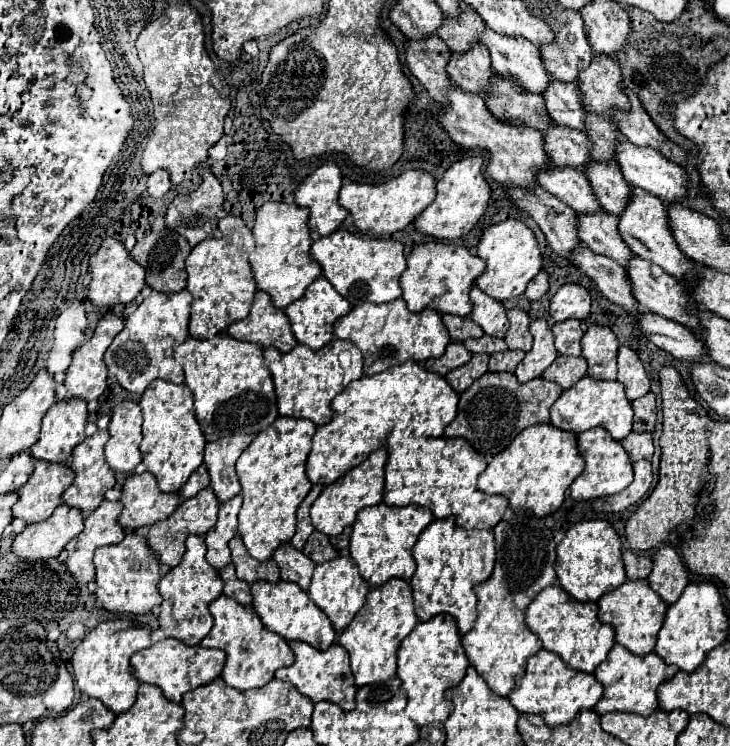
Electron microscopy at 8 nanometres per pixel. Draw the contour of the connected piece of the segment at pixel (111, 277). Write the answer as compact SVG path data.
M104 239L100 249L90 257L92 281L88 285L88 299L98 307L112 307L116 303L130 303L144 287L144 269L134 263L124 243L116 239Z

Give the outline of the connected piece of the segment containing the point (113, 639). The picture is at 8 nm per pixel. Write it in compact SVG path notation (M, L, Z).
M130 617L104 621L96 629L92 629L82 643L76 647L72 655L72 669L76 685L82 693L100 699L112 713L128 711L136 701L138 679L134 677L134 667L130 665L130 657L136 651L148 649L152 645L152 629L136 625Z

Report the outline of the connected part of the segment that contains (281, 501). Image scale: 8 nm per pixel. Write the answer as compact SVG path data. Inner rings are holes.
M278 417L268 429L256 435L236 463L244 497L238 515L238 531L248 553L258 561L270 559L276 547L288 543L294 535L296 509L312 487L310 479L306 477L306 459L314 433L316 425L308 419Z

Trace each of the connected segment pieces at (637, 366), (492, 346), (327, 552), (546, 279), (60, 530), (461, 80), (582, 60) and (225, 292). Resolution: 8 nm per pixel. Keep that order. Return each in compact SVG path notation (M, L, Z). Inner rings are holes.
M620 347L618 353L618 381L626 385L626 397L630 401L646 395L650 391L650 379L638 357L630 347Z
M482 335L478 339L464 341L464 345L466 345L466 349L470 353L488 353L488 355L492 355L496 351L506 351L508 349L506 343L504 343L504 339L494 339L490 335Z
M314 531L314 533L310 535L310 539L306 541L302 553L304 553L306 557L310 557L314 563L322 563L322 561L334 559L334 557L338 555L336 549L330 545L328 537L326 537L324 533L320 533L320 531Z
M540 271L540 273L530 281L530 285L528 285L528 289L526 289L526 297L528 297L530 301L536 301L536 299L540 299L540 297L548 291L548 287L550 287L550 275L548 275L546 271Z
M62 503L46 521L28 525L20 535L16 535L12 551L26 561L58 557L68 541L72 541L72 537L76 537L82 529L84 513Z
M474 45L468 53L462 55L454 53L448 63L448 75L458 87L486 97L492 75L496 75L486 45Z
M524 1L534 15L542 17L556 33L556 41L552 45L544 45L540 47L540 55L544 59L544 65L546 65L546 71L558 79L558 81L566 81L566 83L574 83L578 85L578 73L582 69L586 69L586 65L590 65L590 61L594 59L594 51L590 49L590 43L586 41L586 29L584 29L584 21L582 17L578 15L578 19L574 17L574 11L570 9L564 9L564 7L554 7L550 5L550 9L540 9L536 7L534 3L530 1ZM572 19L572 21L570 21Z
M226 215L220 221L218 221L218 229L222 237L200 241L186 259L186 271L188 271L186 289L194 297L188 331L190 331L190 337L194 339L214 337L220 331L226 331L230 323L248 317L252 299L258 291L256 279L252 275L252 267L248 263L248 257L256 245L252 231L236 215Z

